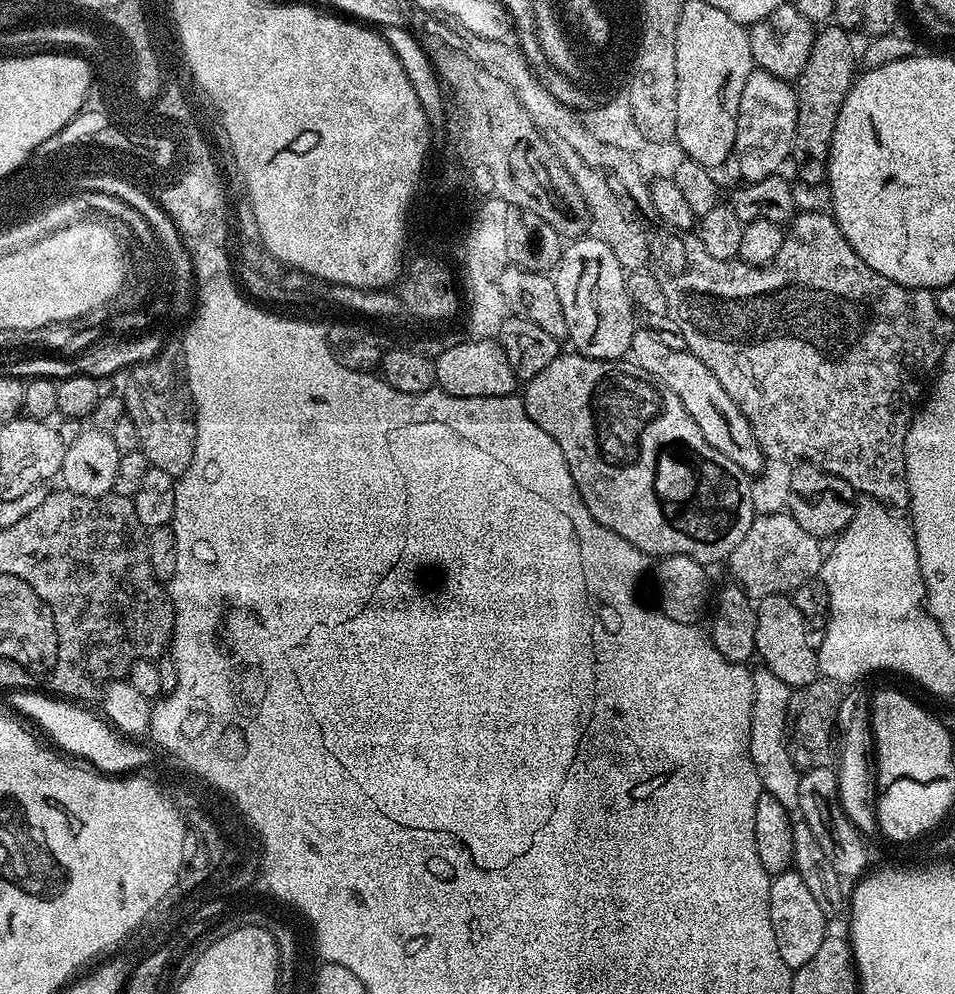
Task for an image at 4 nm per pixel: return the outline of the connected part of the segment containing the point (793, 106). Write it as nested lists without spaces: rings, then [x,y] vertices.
[[[753,69],[746,80],[745,89],[742,90],[741,101],[738,104],[738,122],[735,128],[735,146],[733,148],[734,158],[738,160],[740,172],[747,183],[777,175],[782,170],[780,169],[782,164],[791,157],[796,125],[797,96],[793,85],[768,71]]]

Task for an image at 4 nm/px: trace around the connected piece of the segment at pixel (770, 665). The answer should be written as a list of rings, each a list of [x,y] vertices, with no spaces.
[[[791,595],[765,596],[755,605],[755,609],[756,629],[754,630],[754,642],[756,643],[755,655],[758,660],[760,656],[759,663],[774,674],[778,674],[778,678],[782,678],[782,682],[786,682],[789,688],[793,690],[806,686],[818,679],[820,667],[816,661],[816,648],[813,645],[808,645],[808,639],[810,639],[808,627],[806,622],[802,622],[802,614],[798,614],[798,606],[794,606]]]

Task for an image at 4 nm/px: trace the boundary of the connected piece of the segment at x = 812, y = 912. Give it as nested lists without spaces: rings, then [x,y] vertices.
[[[795,870],[779,872],[773,877],[770,888],[770,924],[773,927],[778,954],[788,968],[801,968],[814,958],[815,951],[828,934],[826,920],[826,913],[818,906],[818,902],[807,889],[806,882],[803,882]]]

